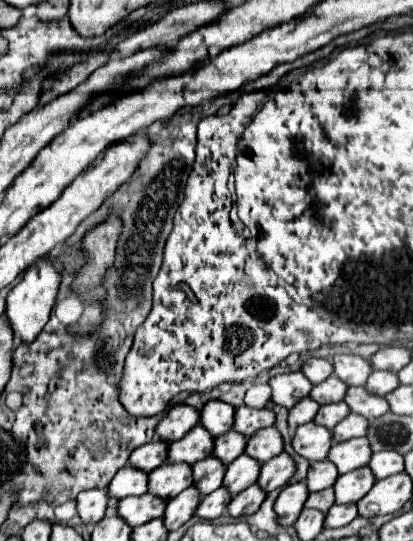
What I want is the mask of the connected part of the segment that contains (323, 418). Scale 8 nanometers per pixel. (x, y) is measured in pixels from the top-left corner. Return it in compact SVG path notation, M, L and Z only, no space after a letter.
M345 402L325 404L325 406L319 408L319 412L315 416L315 422L321 424L321 426L325 426L325 428L331 428L333 430L349 414L351 414L351 410L349 410L349 406Z

